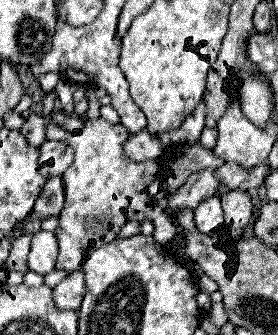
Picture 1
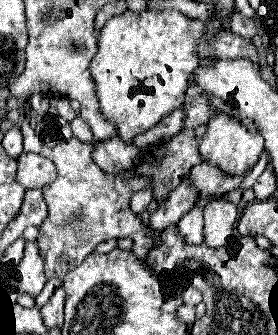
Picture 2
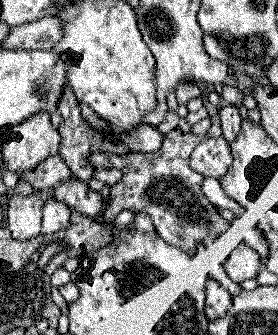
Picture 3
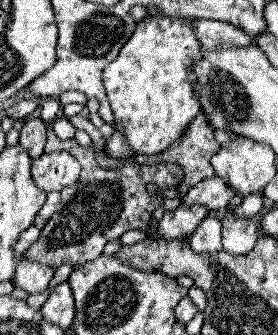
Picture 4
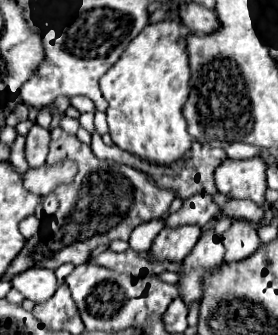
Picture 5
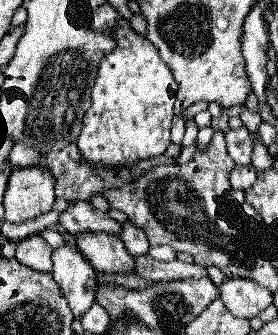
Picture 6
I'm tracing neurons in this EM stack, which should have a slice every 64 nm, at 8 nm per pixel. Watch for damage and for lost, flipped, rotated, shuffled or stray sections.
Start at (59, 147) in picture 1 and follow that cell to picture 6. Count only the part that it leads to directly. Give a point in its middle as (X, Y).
(240, 177)

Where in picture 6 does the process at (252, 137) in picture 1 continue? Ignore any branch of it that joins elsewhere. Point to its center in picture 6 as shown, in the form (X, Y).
(29, 192)

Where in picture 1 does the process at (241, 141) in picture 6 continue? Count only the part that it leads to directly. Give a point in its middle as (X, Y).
(34, 129)

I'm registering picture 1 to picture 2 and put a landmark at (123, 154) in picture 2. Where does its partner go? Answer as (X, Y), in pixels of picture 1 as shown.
(144, 146)

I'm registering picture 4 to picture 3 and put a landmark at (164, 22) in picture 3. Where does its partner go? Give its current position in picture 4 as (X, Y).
(92, 35)

